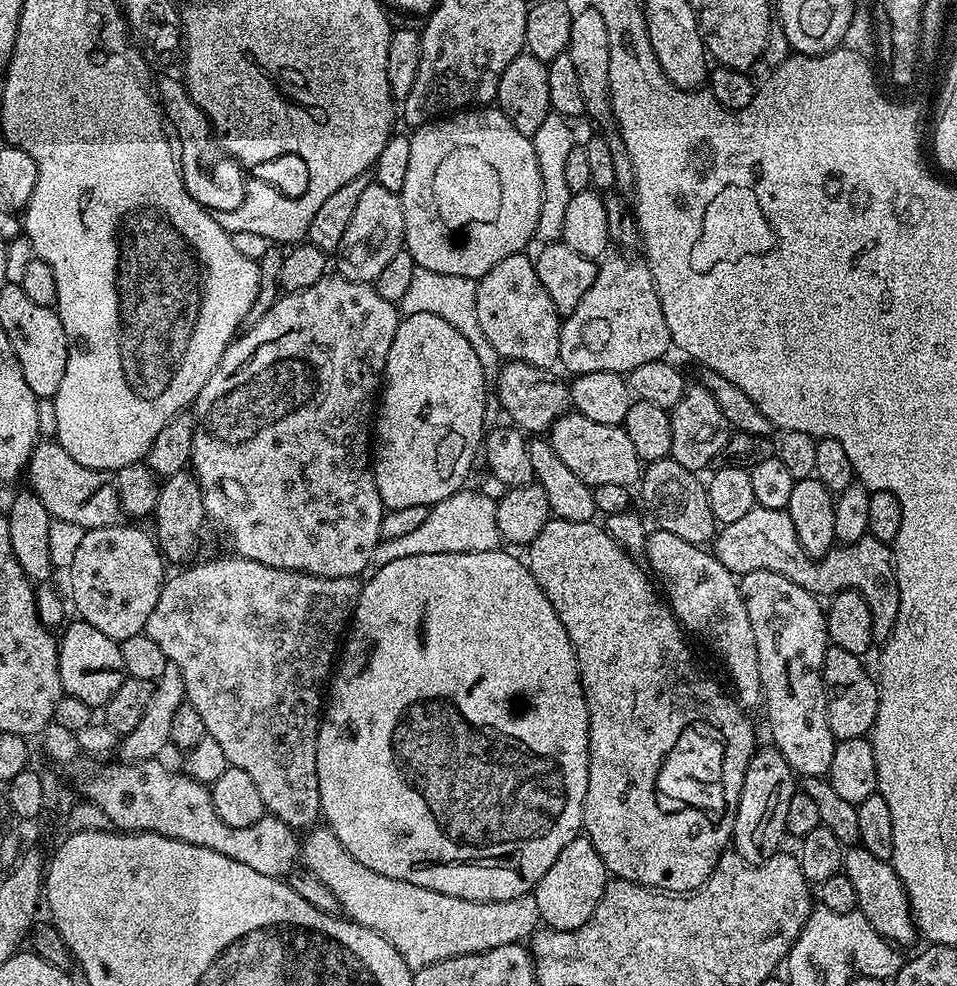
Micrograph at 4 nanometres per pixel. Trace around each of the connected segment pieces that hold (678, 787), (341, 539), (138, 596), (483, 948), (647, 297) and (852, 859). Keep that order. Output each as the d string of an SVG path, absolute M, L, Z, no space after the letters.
M553 518L546 522L546 526L542 526L542 530L538 530L538 538L534 538L526 548L528 569L532 571L532 577L538 582L542 594L546 594L550 606L554 606L554 614L558 614L572 643L580 671L580 685L588 707L588 781L582 828L594 850L598 850L598 858L602 858L606 870L615 879L632 880L662 892L693 892L707 882L720 857L725 855L732 843L734 818L738 810L738 798L742 794L742 782L746 778L746 766L750 766L750 758L758 747L756 732L748 721L749 713L720 689L718 681L699 676L692 669L691 662L684 657L685 629L676 619L667 599L661 595L655 583L652 585L648 581L649 573L632 561L635 559L611 536L607 527L600 525L599 528L598 525L596 522L587 524Z
M369 182L354 206L354 215L351 216L350 223L342 234L342 242L338 242L334 253L334 268L345 277L325 274L318 282L314 282L314 286L306 286L306 290L281 295L281 300L276 300L273 304L271 301L265 307L262 318L259 318L258 322L249 323L237 335L226 350L226 354L222 354L222 362L214 366L210 382L202 386L194 405L196 425L190 468L196 481L200 483L205 517L211 523L213 520L224 531L224 536L232 547L229 549L235 555L250 558L254 562L262 562L262 566L274 566L278 570L294 570L326 578L359 577L360 571L372 564L374 550L380 545L380 526L386 509L378 494L376 477L372 474L370 425L373 423L374 409L378 404L378 389L382 384L386 358L390 354L390 342L394 342L394 334L402 319L397 305L391 300L382 298L382 294L378 294L372 283L390 263L390 258L394 258L394 254L398 254L403 248L404 215L399 195L386 190L386 186Z
M123 522L105 528L90 528L81 536L84 537L72 552L72 569L68 572L72 579L72 600L76 603L75 615L117 642L141 635L148 627L150 614L154 614L154 606L158 606L158 594L166 579L166 561L160 555L155 539L142 529L131 528Z
M316 826L307 833L308 836L302 840L302 864L307 871L316 875L338 898L340 912L347 919L353 920L355 924L362 924L382 934L398 954L402 954L402 962L413 970L425 968L439 960L449 960L455 956L465 956L475 952L489 952L498 946L507 944L519 944L527 941L532 933L541 927L542 921L538 914L538 902L535 895L529 894L510 898L509 900L463 900L454 898L450 894L442 894L438 890L426 890L426 886L414 886L410 882L402 882L394 878L386 878L370 866L362 866L350 855L338 842L336 835L327 826Z
M611 256L597 267L594 286L586 290L582 302L574 306L572 313L563 317L560 326L559 363L576 376L591 372L627 374L638 366L646 366L646 362L665 359L669 355L668 348L673 347L670 326L666 326L666 314L662 314L662 302L658 302L658 290L647 263L640 258L627 260L624 256Z
M852 846L845 851L842 874L850 878L850 886L854 886L858 911L869 920L878 934L896 946L917 939L918 929L912 918L912 907L908 905L908 892L889 861L874 858L870 850Z

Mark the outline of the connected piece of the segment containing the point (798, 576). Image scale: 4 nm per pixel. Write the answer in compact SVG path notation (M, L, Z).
M759 506L743 518L723 525L714 537L714 555L726 570L737 577L754 570L770 570L790 578L802 590L813 594L828 592L859 592L872 611L872 639L876 642L889 640L898 622L898 586L896 565L891 547L885 541L863 536L858 542L834 546L826 555L815 560L806 554L798 534L794 534L794 522L790 522L787 510L770 510Z

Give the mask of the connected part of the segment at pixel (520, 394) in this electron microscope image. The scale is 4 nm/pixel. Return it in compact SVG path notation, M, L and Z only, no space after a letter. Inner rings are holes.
M520 360L507 361L501 367L499 378L494 384L496 399L505 415L510 416L509 421L521 431L528 434L545 433L569 409L569 387L554 373L551 369L530 366Z

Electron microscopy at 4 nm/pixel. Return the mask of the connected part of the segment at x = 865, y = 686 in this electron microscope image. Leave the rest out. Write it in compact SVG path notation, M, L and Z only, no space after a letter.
M835 646L828 647L824 655L824 693L828 699L826 710L832 737L837 742L859 736L867 737L876 721L880 689L873 673L871 676L864 669L864 663L861 657L850 654L850 650Z

